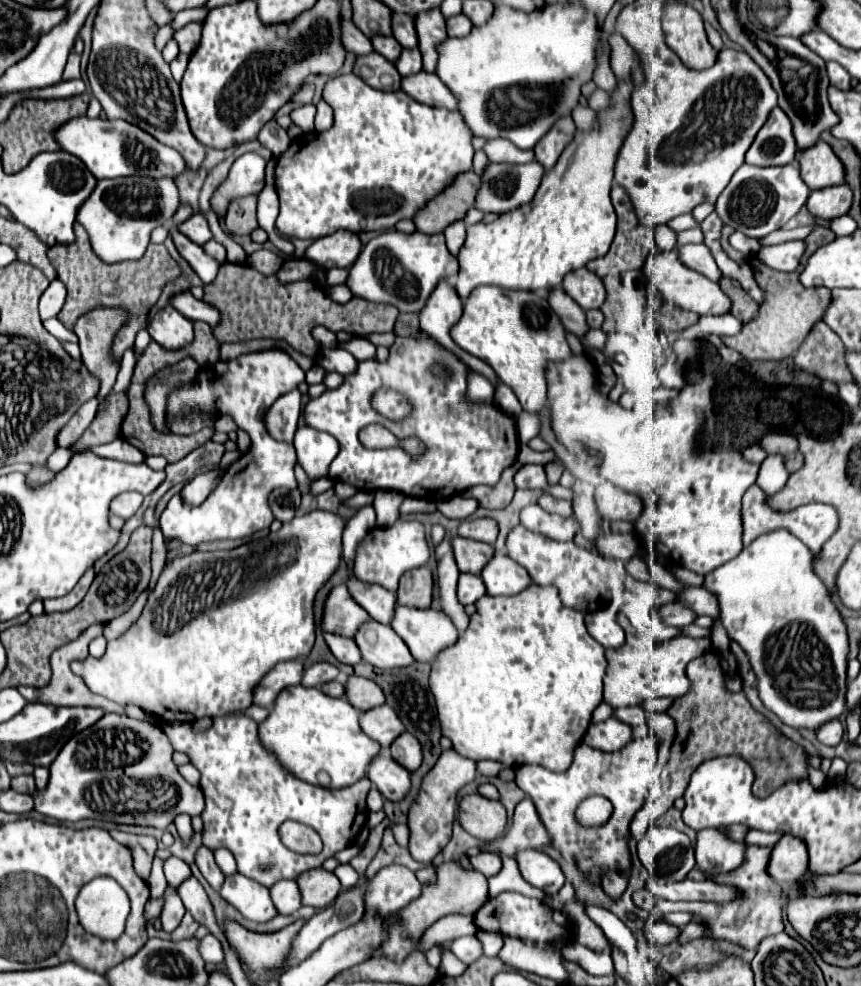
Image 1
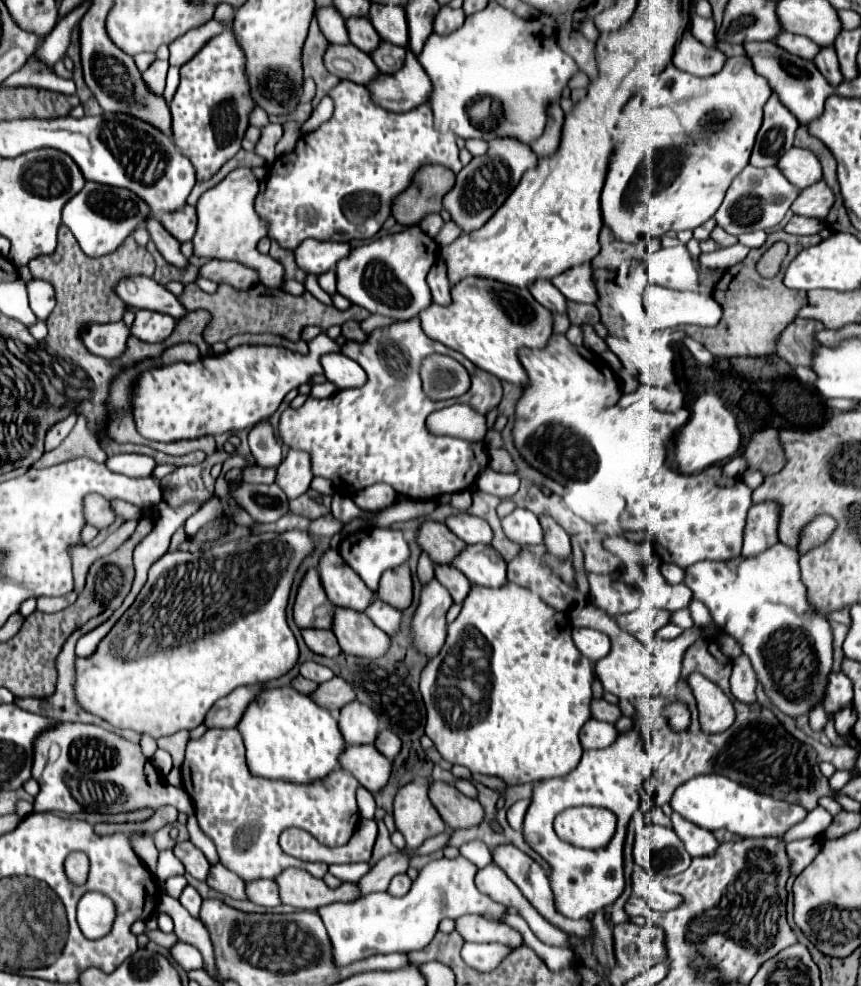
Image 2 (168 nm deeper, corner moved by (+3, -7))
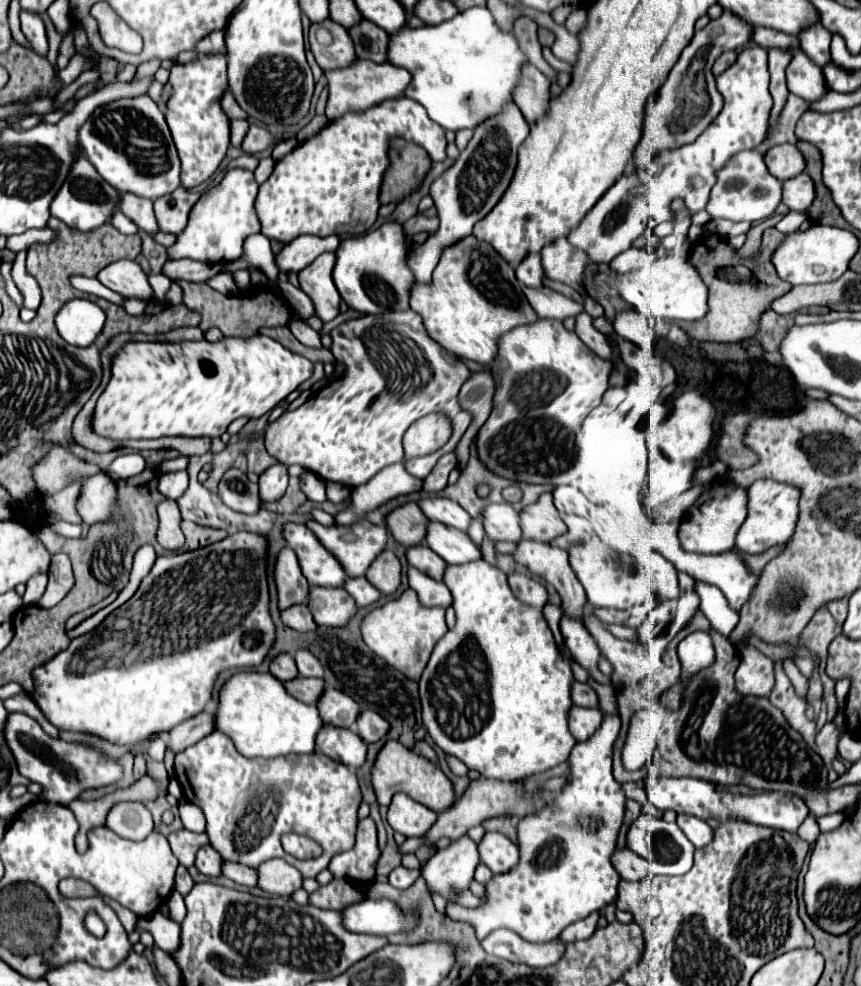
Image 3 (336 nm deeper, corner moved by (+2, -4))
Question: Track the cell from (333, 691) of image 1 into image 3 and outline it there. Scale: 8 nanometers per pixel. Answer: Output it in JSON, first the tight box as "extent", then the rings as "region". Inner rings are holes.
{"extent":[270,655,298,681],"region":[[[280,655],[280,657],[276,657],[274,661],[272,661],[272,665],[270,665],[270,673],[276,677],[276,679],[280,679],[280,681],[292,681],[292,679],[296,679],[298,677],[298,669],[296,669],[296,663],[294,663],[294,657],[292,655]]]}

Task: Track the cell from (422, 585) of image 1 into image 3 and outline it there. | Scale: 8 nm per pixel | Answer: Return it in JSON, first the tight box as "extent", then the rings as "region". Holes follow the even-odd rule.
{"extent":[366,549,402,595],"region":[[[386,549],[378,559],[370,565],[370,571],[366,573],[366,579],[384,595],[396,593],[400,587],[400,575],[402,575],[402,565],[398,557]]]}

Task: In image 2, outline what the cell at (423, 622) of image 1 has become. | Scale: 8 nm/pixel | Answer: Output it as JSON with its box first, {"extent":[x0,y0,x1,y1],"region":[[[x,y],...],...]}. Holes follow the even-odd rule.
{"extent":[365,596,401,634],"region":[[[377,596],[373,598],[373,602],[369,604],[369,610],[365,610],[365,614],[373,620],[375,626],[379,626],[387,634],[393,634],[401,622],[401,612],[395,610],[393,606],[381,602]]]}

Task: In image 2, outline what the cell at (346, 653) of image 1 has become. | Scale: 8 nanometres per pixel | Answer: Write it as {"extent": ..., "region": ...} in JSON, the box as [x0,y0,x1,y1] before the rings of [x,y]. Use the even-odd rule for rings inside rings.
{"extent":[301,628,341,656],"region":[[[305,628],[301,630],[301,636],[305,640],[305,644],[309,646],[309,650],[313,650],[315,654],[323,654],[323,656],[337,656],[341,652],[337,638],[331,630],[317,630],[317,628]]]}

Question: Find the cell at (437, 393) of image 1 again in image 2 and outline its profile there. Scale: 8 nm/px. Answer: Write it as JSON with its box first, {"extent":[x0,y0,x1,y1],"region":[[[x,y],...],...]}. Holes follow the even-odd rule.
{"extent":[277,318,501,500],"region":[[[411,318],[411,320],[405,320],[405,322],[395,322],[395,324],[385,326],[385,328],[377,328],[367,336],[365,342],[347,340],[341,346],[341,354],[349,356],[351,360],[355,360],[357,364],[363,366],[363,370],[367,372],[365,386],[353,388],[353,390],[339,390],[325,400],[317,400],[317,398],[309,396],[299,410],[293,410],[293,408],[283,410],[279,426],[277,426],[277,438],[285,446],[289,446],[291,450],[309,452],[315,476],[323,476],[323,478],[331,480],[333,486],[337,486],[337,490],[341,490],[341,492],[343,490],[359,492],[365,486],[385,482],[385,484],[393,486],[397,494],[403,494],[403,496],[413,498],[413,500],[429,500],[429,498],[437,498],[441,494],[451,494],[451,492],[465,490],[467,488],[467,480],[465,480],[467,472],[469,472],[469,486],[475,482],[475,478],[479,474],[479,468],[485,468],[487,460],[489,460],[485,450],[481,448],[481,464],[479,464],[475,460],[473,444],[469,444],[461,438],[435,436],[427,430],[425,420],[431,412],[441,410],[441,408],[451,406],[451,404],[469,404],[479,414],[487,414],[489,410],[497,408],[499,402],[501,402],[501,382],[499,382],[499,378],[495,378],[493,374],[473,366],[473,362],[469,362],[463,354],[457,354],[455,350],[449,350],[445,344],[433,342],[421,330],[421,324],[417,322],[417,318]],[[429,354],[447,354],[467,368],[471,386],[467,394],[463,394],[463,400],[433,402],[425,396],[425,392],[421,388],[419,368],[421,368],[423,358],[429,356]]]}

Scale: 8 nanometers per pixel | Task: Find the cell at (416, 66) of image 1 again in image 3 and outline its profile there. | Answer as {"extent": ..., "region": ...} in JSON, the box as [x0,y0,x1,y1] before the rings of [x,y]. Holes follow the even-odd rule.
{"extent":[348,19,390,63],"region":[[[364,19],[358,27],[352,27],[348,31],[350,37],[354,39],[354,47],[360,59],[370,59],[374,63],[388,63],[390,37],[384,29]]]}

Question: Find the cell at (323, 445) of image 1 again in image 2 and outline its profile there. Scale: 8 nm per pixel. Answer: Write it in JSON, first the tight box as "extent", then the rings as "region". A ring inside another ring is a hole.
{"extent":[275,450,313,498],"region":[[[289,450],[285,460],[277,466],[275,484],[281,486],[287,498],[297,498],[309,490],[311,480],[313,480],[313,474],[311,474],[309,454]]]}

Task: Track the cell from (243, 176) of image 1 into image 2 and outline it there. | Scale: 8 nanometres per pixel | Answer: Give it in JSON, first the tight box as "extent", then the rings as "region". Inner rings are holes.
{"extent":[193,168,283,288],"region":[[[235,168],[229,172],[217,186],[207,190],[197,202],[197,234],[193,236],[193,256],[197,258],[215,258],[215,260],[233,260],[243,266],[253,266],[259,274],[259,282],[269,288],[279,288],[283,284],[283,266],[271,256],[265,256],[257,250],[257,242],[267,236],[267,226],[255,214],[253,202],[259,192],[259,180],[249,168]]]}

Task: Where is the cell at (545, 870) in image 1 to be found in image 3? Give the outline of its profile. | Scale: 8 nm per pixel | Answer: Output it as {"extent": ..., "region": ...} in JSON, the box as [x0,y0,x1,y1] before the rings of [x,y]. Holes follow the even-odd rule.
{"extent":[478,833,520,873],"region":[[[486,833],[478,845],[478,851],[482,863],[486,863],[492,869],[492,873],[508,873],[520,861],[518,845],[514,845],[502,833]]]}

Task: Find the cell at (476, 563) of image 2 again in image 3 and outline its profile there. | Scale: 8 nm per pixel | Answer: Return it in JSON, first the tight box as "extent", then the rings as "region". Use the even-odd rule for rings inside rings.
{"extent":[426,521,482,565],"region":[[[432,521],[426,535],[426,545],[432,547],[448,565],[464,565],[482,559],[482,549],[470,539],[468,533]]]}

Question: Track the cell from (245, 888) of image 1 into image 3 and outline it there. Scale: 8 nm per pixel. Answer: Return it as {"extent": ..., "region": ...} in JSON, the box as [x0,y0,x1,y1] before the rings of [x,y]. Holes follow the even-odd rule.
{"extent":[196,845,222,877],"region":[[[206,845],[198,851],[198,859],[196,859],[196,867],[200,873],[210,875],[210,877],[220,877],[222,875],[222,857],[218,855],[218,851],[214,851],[214,847]]]}

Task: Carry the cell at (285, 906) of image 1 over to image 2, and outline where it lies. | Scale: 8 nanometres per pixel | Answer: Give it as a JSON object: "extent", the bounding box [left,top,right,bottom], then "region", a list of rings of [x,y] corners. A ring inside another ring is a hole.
{"extent":[245,880,281,906],"region":[[[275,880],[245,882],[245,892],[249,894],[249,900],[255,902],[255,904],[261,904],[261,906],[277,906],[277,904],[281,904]]]}

